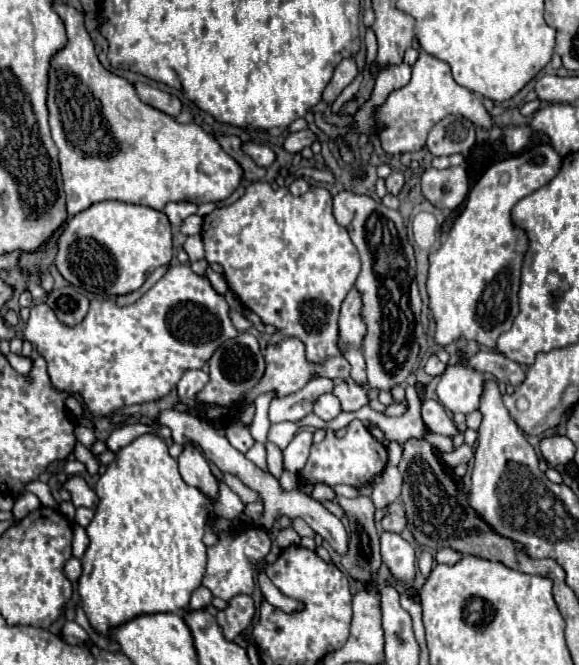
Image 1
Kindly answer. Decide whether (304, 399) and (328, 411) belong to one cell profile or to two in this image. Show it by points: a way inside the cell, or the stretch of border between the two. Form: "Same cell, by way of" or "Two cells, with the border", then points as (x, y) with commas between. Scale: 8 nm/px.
Two cells, with the border (313, 412), (313, 406), (315, 405), (315, 402), (318, 400), (318, 397), (320, 397), (320, 395), (325, 395), (326, 393), (334, 393)

